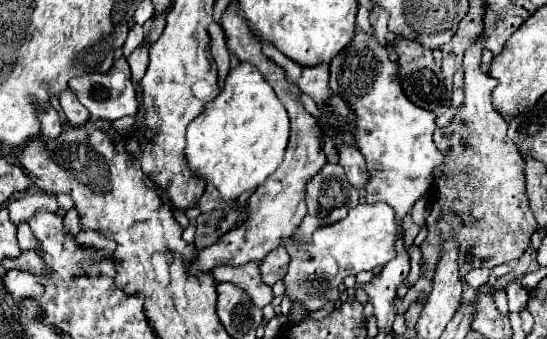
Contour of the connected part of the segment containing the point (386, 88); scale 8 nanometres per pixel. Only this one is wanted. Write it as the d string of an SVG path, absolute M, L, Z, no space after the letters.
M355 31L349 45L339 51L331 63L329 87L335 95L345 99L355 115L355 143L367 159L369 183L367 203L389 203L397 219L403 221L413 203L423 197L433 183L433 169L443 163L443 153L433 143L435 113L415 107L403 93L399 83L399 65L389 59L387 45L383 45L373 31Z

